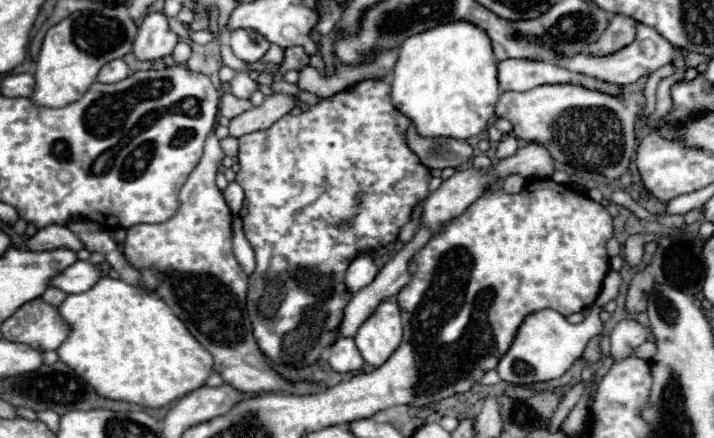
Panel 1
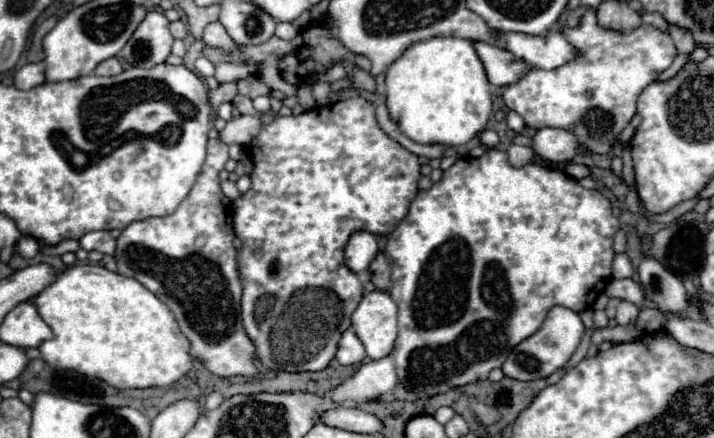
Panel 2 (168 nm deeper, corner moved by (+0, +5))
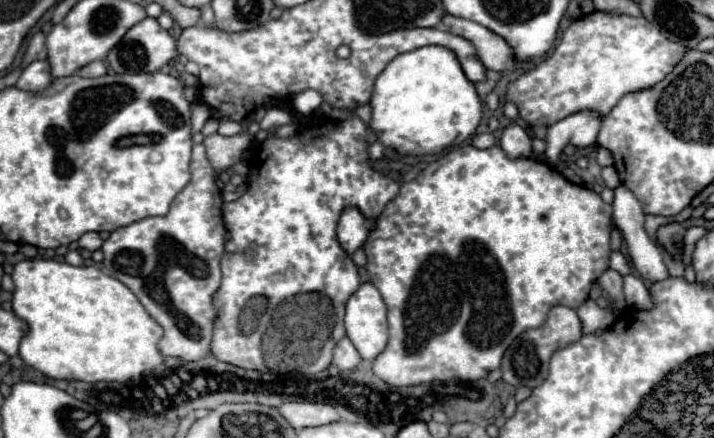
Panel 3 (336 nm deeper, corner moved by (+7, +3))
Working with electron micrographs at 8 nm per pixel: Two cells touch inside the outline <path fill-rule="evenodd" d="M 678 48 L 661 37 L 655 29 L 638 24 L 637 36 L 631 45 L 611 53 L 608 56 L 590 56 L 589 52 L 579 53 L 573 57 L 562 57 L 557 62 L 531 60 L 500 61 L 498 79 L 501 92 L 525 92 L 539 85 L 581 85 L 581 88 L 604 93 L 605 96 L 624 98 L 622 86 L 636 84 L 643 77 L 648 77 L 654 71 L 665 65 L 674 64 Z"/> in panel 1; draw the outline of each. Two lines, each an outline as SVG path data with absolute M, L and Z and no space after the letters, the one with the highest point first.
M638 24L637 36L631 45L627 45L624 49L611 53L608 56L590 56L589 52L579 53L573 57L562 57L557 60L556 64L569 71L577 73L585 73L590 77L595 77L600 81L608 81L614 85L632 85L643 77L648 77L654 71L665 65L674 64L678 55L678 48L670 45L670 42L661 37L655 29L647 25Z
M531 60L500 61L498 79L501 92L525 92L539 85L581 85L581 88L604 93L605 96L624 98L624 90L620 85L600 81L585 73L569 71L556 62Z

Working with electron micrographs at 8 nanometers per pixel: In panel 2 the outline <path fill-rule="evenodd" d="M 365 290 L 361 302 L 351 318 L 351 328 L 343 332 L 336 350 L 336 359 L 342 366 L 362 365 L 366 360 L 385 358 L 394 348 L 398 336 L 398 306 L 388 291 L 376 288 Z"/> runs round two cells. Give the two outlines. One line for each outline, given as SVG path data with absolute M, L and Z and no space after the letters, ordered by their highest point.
M365 290L351 318L351 329L365 347L368 360L385 358L398 336L398 306L388 291Z
M351 328L343 332L334 359L342 366L360 366L368 360L363 343Z

